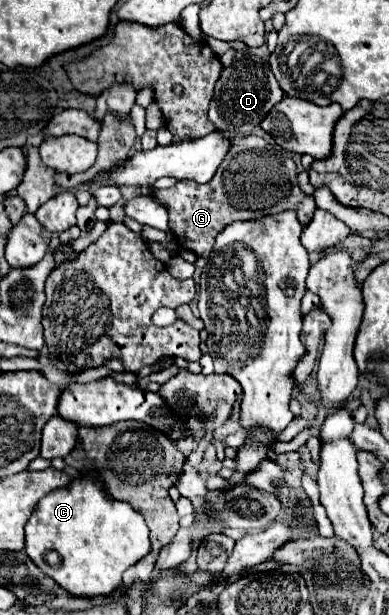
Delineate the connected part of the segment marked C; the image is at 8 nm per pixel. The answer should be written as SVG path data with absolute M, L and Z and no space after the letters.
M90 476L76 478L64 490L52 490L48 496L44 496L44 500L40 500L40 508L36 508L26 524L24 552L46 576L78 598L94 598L114 592L122 584L124 570L142 560L150 550L148 526L144 524L144 518L138 512L132 512L128 504L108 500L108 496L100 492L100 484L96 484L96 480Z

